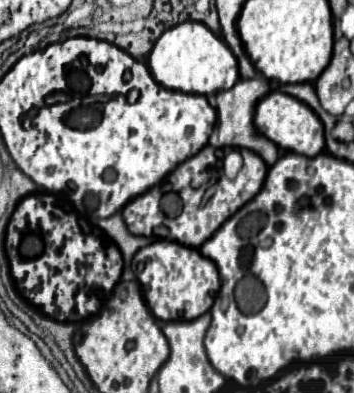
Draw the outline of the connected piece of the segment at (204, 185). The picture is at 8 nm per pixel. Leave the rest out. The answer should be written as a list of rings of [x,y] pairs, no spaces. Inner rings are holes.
[[[211,145],[203,147],[197,155],[189,157],[183,161],[169,177],[167,181],[173,185],[173,191],[181,197],[183,201],[183,211],[177,217],[167,217],[161,211],[161,205],[143,205],[143,195],[137,197],[133,203],[125,205],[123,209],[123,219],[133,235],[143,235],[149,239],[163,239],[171,237],[177,243],[185,243],[187,247],[199,249],[233,213],[237,213],[247,201],[251,201],[263,187],[265,175],[267,175],[267,165],[265,161],[249,151],[241,149],[243,155],[243,167],[237,173],[235,179],[227,179],[225,173],[221,171],[221,157],[227,153],[219,151]]]

